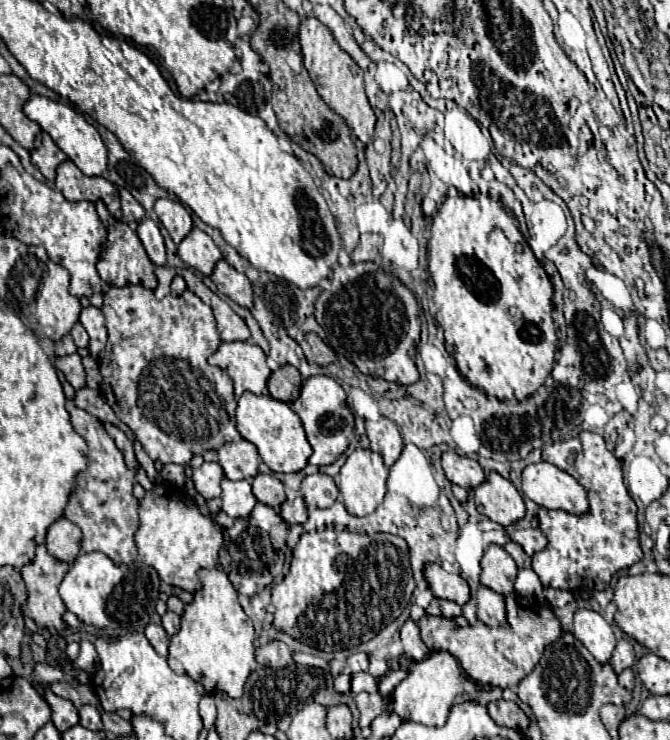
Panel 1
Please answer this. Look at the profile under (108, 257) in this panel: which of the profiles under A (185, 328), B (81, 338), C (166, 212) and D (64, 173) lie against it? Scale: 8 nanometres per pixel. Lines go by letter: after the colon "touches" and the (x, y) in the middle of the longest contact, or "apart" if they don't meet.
A: touches (133, 284)
B: apart
C: apart
D: touches (109, 211)

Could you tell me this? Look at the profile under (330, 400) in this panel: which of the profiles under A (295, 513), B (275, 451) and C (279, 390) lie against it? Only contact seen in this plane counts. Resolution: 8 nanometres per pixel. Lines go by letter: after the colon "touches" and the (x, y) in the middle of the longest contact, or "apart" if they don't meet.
A: apart
B: touches (304, 430)
C: touches (299, 394)

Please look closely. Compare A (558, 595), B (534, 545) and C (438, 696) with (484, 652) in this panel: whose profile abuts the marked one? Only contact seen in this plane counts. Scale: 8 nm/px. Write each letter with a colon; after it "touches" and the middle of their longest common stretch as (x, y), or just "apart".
A: touches (546, 603)
B: apart
C: touches (454, 657)

